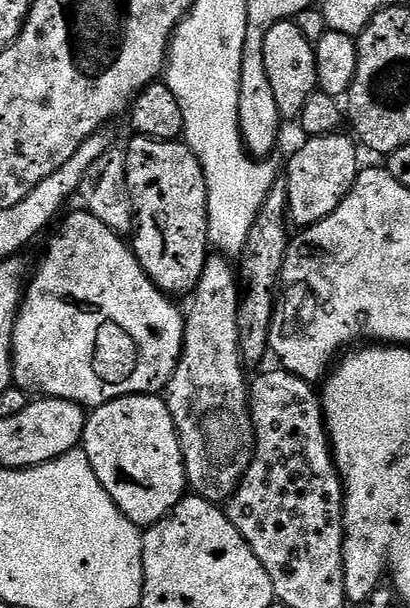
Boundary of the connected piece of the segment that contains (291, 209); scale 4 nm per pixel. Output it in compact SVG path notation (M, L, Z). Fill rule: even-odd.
M334 131L327 136L305 139L305 144L288 160L288 214L291 223L300 227L297 229L307 230L312 224L320 224L334 214L354 186L356 173L362 167L360 156L356 153L358 144L351 135L340 135L339 131Z

